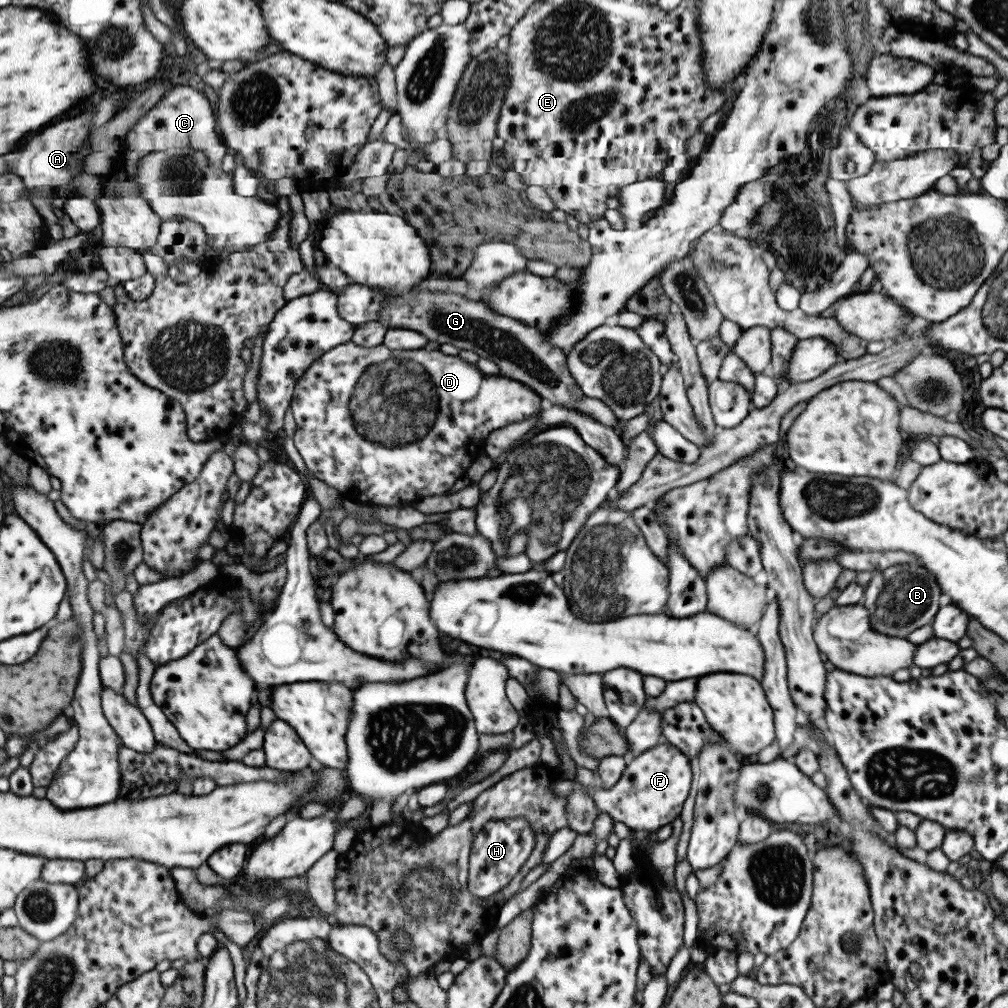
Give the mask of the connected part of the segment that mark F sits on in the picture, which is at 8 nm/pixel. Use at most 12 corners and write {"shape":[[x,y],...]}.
{"shape":[[663,742],[628,759],[607,790],[559,777],[556,797],[585,787],[631,831],[679,817],[689,757]]}

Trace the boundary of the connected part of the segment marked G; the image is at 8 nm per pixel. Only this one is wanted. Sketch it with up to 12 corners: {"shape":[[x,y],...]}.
{"shape":[[451,291],[390,298],[379,321],[472,350],[500,377],[615,430],[541,331]]}

